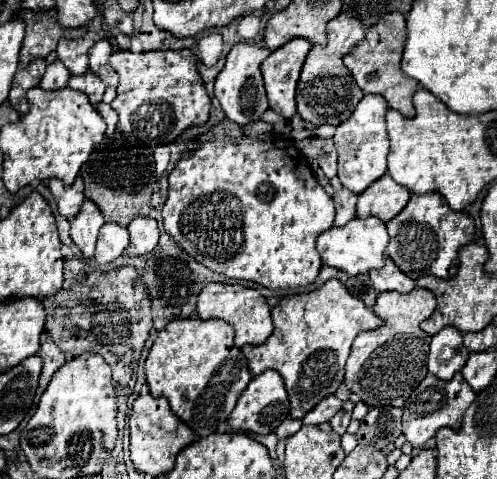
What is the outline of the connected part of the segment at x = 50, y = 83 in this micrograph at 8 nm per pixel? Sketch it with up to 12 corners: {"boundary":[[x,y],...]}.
{"boundary":[[60,62],[48,64],[40,88],[60,90],[68,86],[70,72]]}

